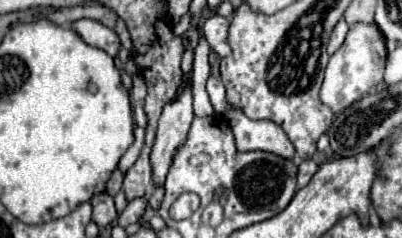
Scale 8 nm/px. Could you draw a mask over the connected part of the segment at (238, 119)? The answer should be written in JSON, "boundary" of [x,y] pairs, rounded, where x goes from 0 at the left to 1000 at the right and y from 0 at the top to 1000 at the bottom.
{"boundary":[[[572,454],[562,479],[562,504],[582,555],[587,622],[602,639],[617,630],[657,630],[692,647],[701,664],[726,672],[736,630],[726,597],[716,588],[711,555],[677,504],[622,504],[602,462]]]}

